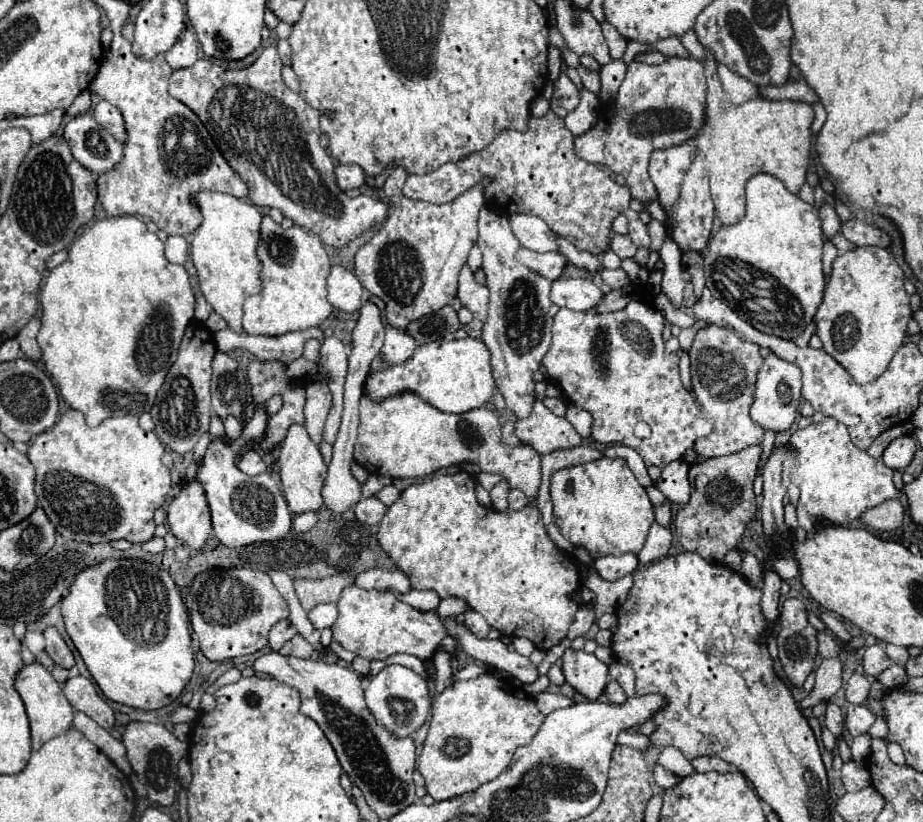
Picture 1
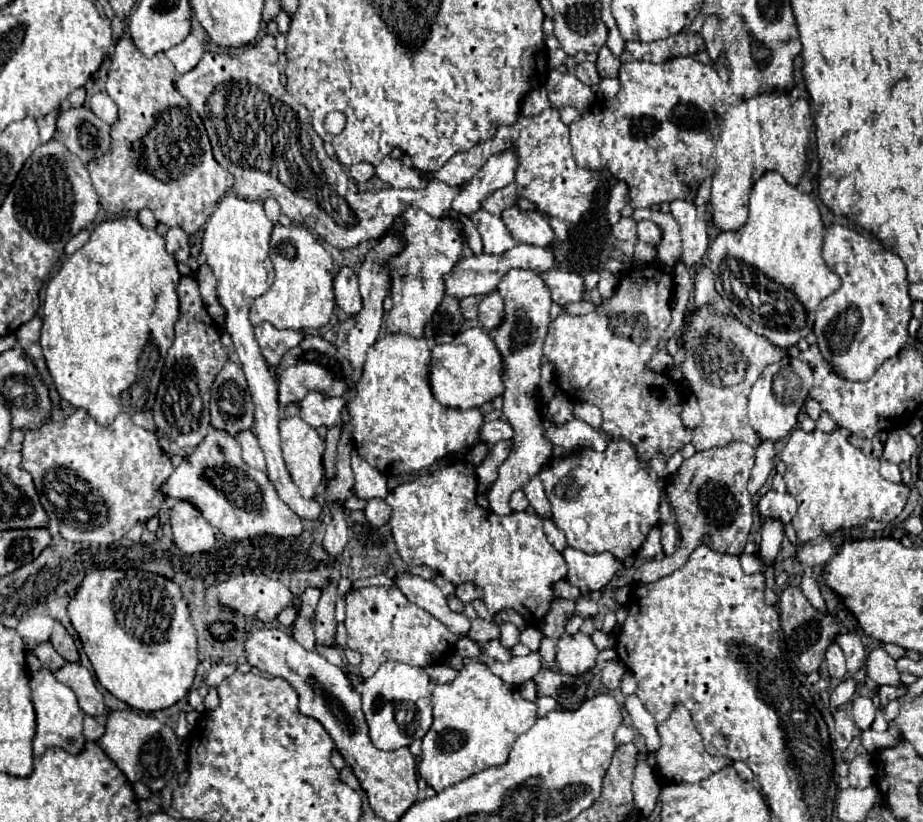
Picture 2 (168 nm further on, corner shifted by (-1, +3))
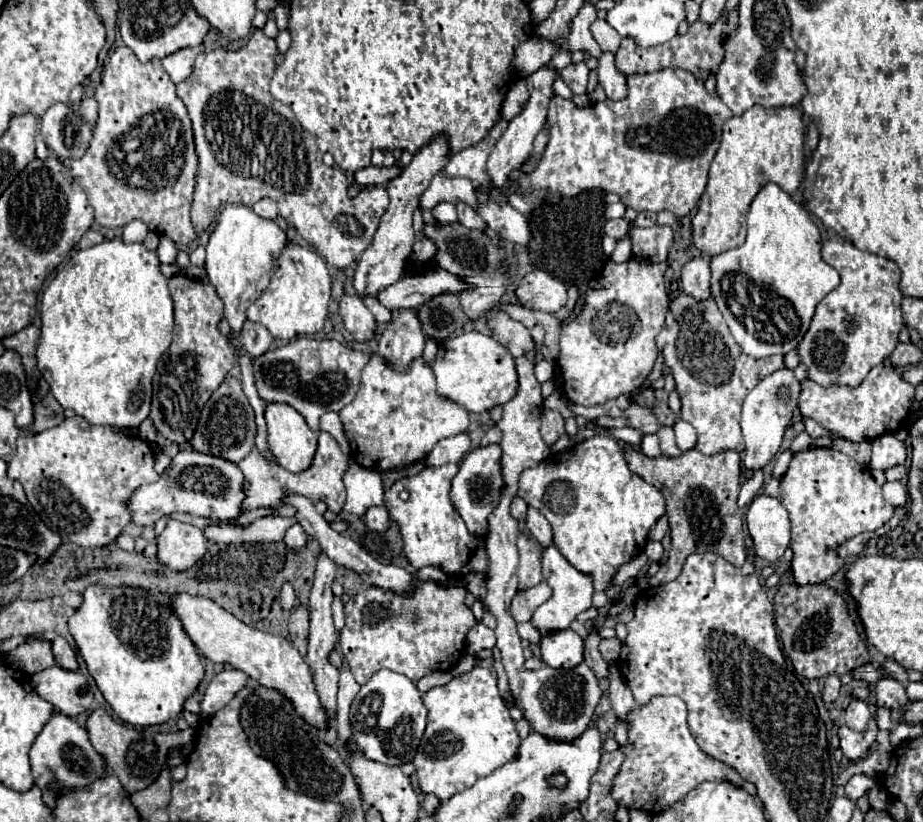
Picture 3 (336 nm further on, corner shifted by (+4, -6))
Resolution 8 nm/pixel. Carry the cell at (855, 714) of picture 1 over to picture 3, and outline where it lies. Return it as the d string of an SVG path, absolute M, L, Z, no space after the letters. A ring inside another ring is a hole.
M851 699L851 703L845 709L845 723L847 723L847 727L855 729L855 731L863 731L867 727L869 717L871 717L871 713L869 713L867 703L861 701L861 699Z

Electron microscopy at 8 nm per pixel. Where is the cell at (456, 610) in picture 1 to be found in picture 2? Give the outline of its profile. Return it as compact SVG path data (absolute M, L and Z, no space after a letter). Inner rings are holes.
M458 584L456 592L454 592L462 602L472 602L476 598L480 598L480 588L476 584Z

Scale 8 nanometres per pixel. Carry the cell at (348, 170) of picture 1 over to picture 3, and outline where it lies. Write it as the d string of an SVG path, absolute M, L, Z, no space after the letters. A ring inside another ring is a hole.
M395 165L395 167L365 167L365 169L359 169L355 173L355 183L359 187L375 187L375 185L383 185L387 181L391 181L393 177L397 177L401 173L401 169Z

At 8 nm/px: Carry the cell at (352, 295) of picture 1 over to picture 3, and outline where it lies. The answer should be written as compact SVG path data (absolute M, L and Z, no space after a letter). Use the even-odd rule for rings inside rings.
M341 295L339 313L343 317L345 329L353 335L355 341L369 341L373 337L377 327L375 317L357 295Z

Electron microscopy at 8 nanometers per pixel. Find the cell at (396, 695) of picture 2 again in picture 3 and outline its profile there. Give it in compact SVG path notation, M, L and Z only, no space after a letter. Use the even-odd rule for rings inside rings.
M377 671L357 693L351 705L351 731L355 745L367 759L385 765L403 765L413 761L427 725L427 709L417 685L395 671Z

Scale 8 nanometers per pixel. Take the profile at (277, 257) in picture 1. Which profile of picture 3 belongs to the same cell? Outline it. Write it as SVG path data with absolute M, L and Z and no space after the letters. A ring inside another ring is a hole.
M289 223L286 231L289 242L279 259L277 271L271 277L269 287L265 293L247 309L247 319L261 323L269 329L275 339L291 341L293 337L301 335L315 335L323 329L327 317L327 305L331 299L331 277L328 269L333 267L323 259L313 245L309 245L299 231Z

